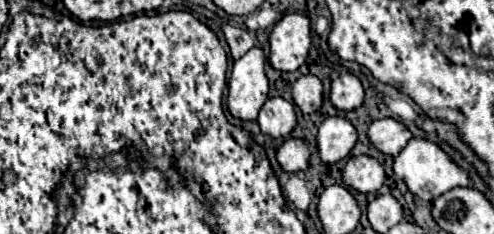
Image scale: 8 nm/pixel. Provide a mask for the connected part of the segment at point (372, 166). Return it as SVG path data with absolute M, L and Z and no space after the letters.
M352 156L344 168L344 182L362 194L378 192L384 180L384 166L372 156Z

